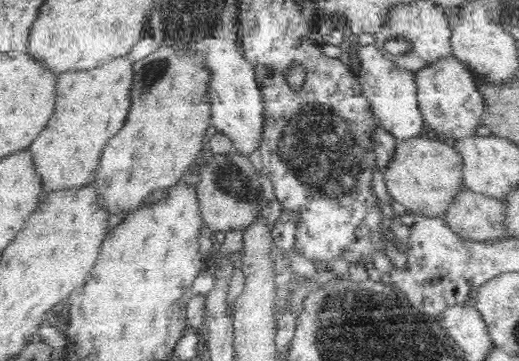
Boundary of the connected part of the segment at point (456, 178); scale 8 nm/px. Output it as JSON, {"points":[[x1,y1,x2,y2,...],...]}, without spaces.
{"points":[[437,136,416,137,399,141,396,155,383,172,388,194,409,212,443,219,460,196,468,190,464,184,464,158,454,148,454,143]]}

